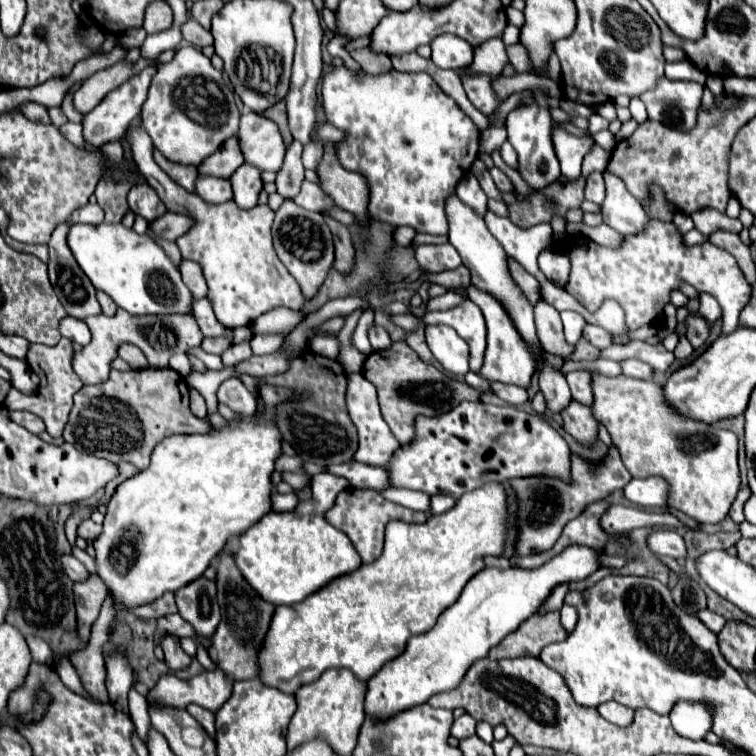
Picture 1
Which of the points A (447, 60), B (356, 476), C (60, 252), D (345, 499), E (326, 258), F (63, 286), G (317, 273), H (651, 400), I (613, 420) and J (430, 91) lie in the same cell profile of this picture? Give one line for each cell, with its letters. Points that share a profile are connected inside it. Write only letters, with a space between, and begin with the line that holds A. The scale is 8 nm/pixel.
A
B
C F
D
E G
H I
J

